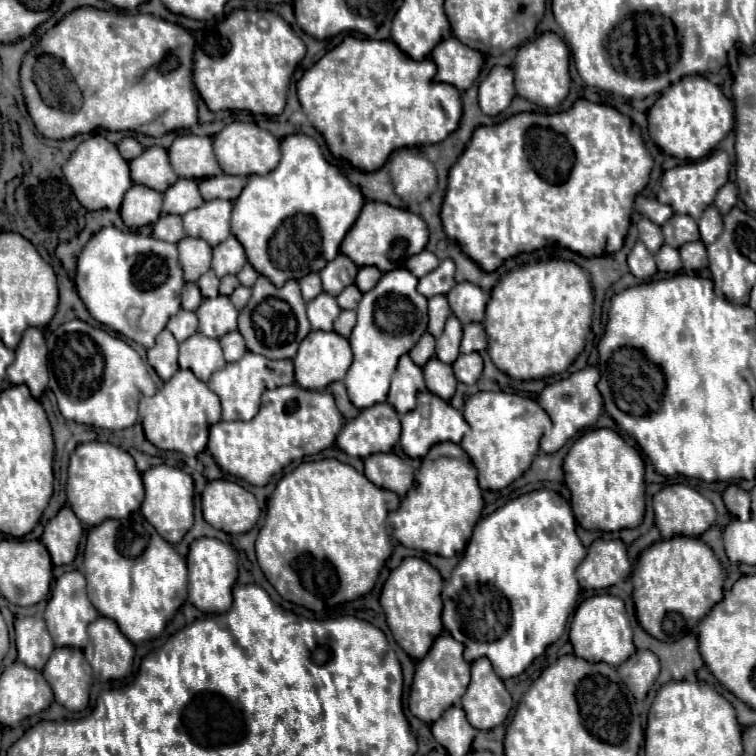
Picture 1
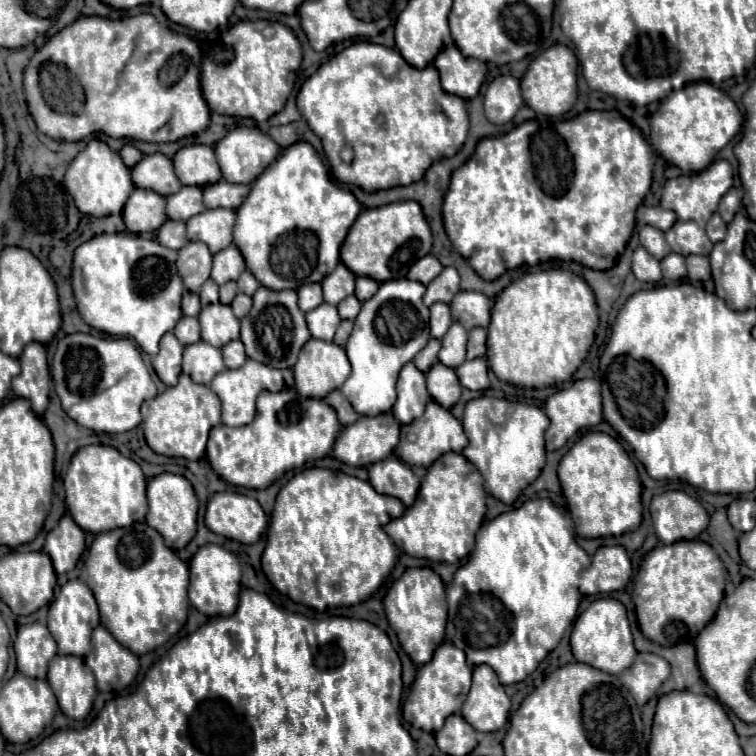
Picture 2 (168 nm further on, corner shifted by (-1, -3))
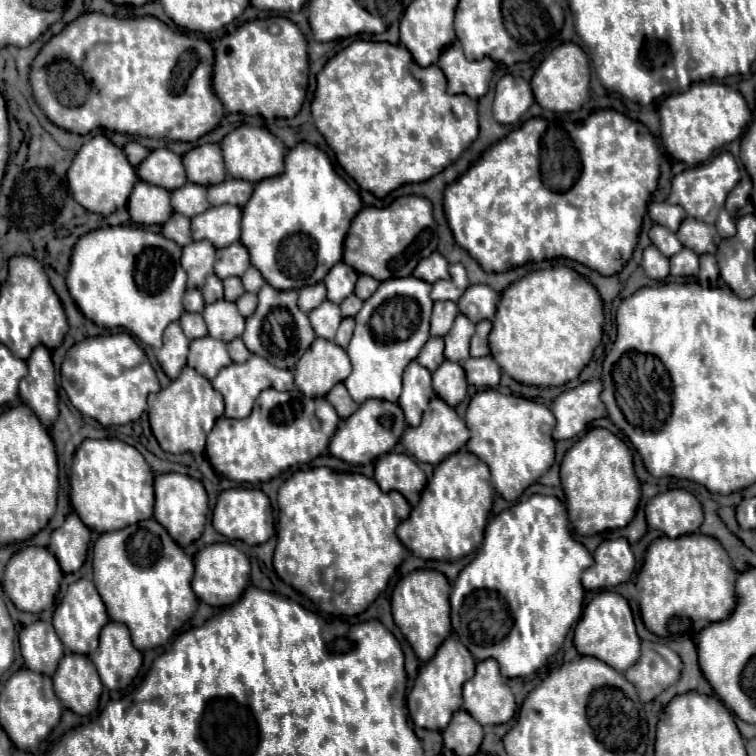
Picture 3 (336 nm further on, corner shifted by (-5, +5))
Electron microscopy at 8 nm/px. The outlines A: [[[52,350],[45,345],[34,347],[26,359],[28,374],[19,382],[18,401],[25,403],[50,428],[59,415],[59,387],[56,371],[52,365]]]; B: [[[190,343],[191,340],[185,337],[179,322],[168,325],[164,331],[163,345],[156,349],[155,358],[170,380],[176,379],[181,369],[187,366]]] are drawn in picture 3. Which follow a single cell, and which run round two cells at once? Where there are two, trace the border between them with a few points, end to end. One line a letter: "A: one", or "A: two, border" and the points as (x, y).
A: one
B: one

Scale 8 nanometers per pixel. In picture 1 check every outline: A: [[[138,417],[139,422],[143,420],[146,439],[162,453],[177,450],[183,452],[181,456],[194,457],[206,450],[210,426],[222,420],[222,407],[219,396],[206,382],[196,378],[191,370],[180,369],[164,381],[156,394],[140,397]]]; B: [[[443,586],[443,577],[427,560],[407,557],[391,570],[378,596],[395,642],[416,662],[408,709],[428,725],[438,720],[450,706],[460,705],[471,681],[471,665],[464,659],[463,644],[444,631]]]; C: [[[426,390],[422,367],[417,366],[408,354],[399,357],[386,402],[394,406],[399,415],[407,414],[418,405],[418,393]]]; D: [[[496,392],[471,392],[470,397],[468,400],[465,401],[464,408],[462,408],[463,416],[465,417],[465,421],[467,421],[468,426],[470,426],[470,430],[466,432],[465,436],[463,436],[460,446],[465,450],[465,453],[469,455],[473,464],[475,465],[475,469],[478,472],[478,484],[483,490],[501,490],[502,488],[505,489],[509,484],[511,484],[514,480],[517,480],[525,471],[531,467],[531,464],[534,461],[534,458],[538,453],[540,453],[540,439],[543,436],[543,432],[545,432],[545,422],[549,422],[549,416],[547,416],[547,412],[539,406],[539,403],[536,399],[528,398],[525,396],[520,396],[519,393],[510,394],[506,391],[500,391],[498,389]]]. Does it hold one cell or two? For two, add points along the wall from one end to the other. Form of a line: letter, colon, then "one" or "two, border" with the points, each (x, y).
A: one
B: two, border (444, 632), (431, 643), (425, 655), (415, 661)
C: one
D: one

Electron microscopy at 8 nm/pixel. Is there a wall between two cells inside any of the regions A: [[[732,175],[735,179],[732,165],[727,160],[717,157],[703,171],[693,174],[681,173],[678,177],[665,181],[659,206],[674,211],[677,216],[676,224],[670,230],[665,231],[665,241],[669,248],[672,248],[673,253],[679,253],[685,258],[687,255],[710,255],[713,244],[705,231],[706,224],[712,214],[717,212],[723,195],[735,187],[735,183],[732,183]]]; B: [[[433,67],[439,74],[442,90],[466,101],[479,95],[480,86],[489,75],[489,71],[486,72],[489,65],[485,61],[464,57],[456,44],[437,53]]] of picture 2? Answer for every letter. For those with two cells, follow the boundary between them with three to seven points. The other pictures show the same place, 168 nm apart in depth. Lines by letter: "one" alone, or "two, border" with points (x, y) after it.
A: two, border (677, 220), (693, 220), (704, 228)
B: one

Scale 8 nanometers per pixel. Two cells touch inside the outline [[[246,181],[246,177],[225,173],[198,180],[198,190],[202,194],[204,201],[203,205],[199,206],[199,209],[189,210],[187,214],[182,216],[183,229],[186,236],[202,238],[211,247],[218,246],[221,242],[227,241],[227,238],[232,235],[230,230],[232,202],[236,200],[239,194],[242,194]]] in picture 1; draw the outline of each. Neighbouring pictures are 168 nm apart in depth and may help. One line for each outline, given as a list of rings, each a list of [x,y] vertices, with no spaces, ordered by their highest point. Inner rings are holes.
[[[222,173],[219,176],[198,180],[198,190],[204,201],[222,199],[233,202],[242,194],[246,181],[246,177]]]
[[[222,199],[203,201],[199,209],[189,210],[182,216],[186,236],[202,238],[211,247],[227,241],[232,235],[230,230],[232,209],[233,204],[230,201]]]

